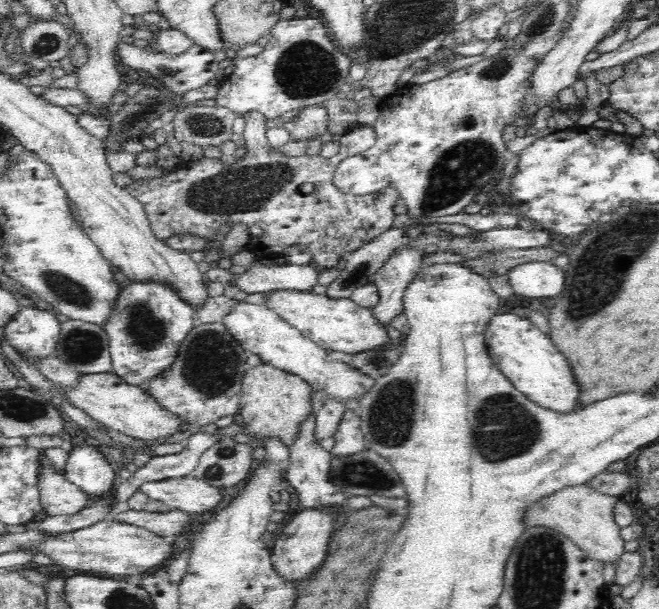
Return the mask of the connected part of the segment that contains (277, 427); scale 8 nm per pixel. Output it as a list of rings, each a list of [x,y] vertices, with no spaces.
[[[270,363],[247,367],[241,383],[241,407],[234,415],[234,422],[240,425],[245,432],[253,433],[257,438],[276,435],[289,445],[293,441],[299,422],[302,422],[311,409],[312,387],[310,383]]]

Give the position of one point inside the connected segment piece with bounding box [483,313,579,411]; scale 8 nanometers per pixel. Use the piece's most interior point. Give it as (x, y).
(526, 356)

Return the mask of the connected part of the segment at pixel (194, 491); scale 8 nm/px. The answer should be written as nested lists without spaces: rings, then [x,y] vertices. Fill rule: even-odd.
[[[190,476],[144,482],[138,486],[137,492],[146,495],[150,501],[159,501],[171,509],[194,516],[212,510],[221,502],[223,494],[220,489]]]

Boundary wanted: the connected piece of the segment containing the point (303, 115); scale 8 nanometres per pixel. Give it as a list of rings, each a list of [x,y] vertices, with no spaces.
[[[324,103],[302,109],[296,117],[282,124],[290,134],[289,140],[296,143],[309,143],[322,136],[328,128],[328,114]]]

